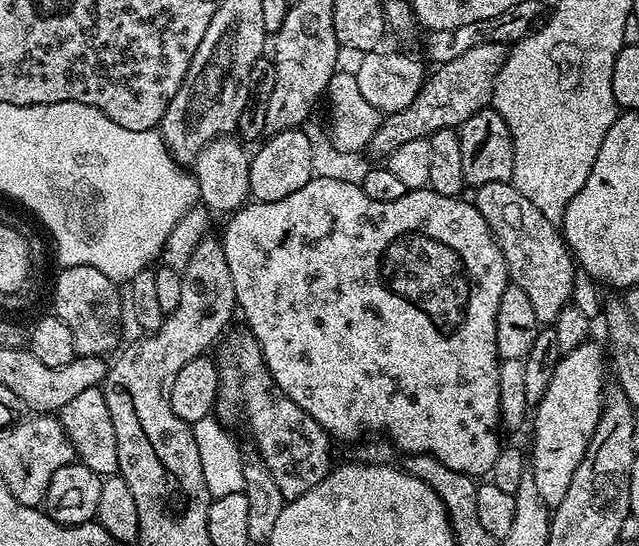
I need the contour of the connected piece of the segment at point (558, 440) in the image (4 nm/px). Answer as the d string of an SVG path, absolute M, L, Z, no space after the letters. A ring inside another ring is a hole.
M587 339L574 351L561 356L554 367L554 376L550 378L550 387L546 387L546 395L542 395L534 407L530 421L533 425L530 472L542 503L549 507L562 503L570 487L570 479L574 479L574 471L578 471L582 455L586 455L586 447L604 410L606 349L603 344L595 345L593 341Z

